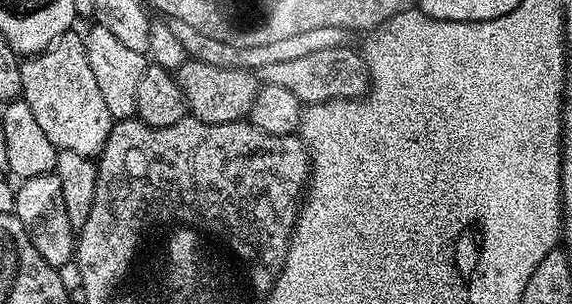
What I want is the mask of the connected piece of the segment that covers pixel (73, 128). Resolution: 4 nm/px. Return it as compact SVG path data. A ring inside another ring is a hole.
M73 28L60 34L48 50L21 62L21 75L21 98L27 108L31 108L47 140L51 140L58 150L79 152L79 156L96 159L105 149L115 120L111 112L107 112L107 103L103 100L103 92L99 92L99 84L95 84L91 64L87 64L84 37L76 34Z

